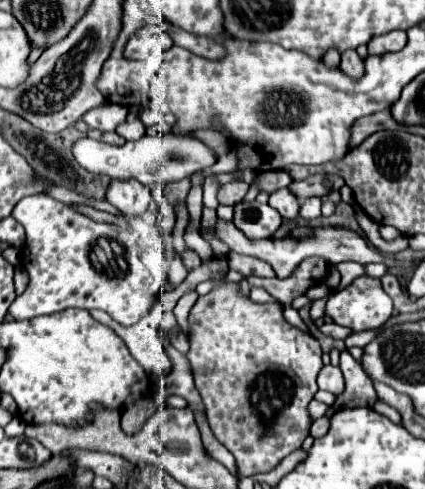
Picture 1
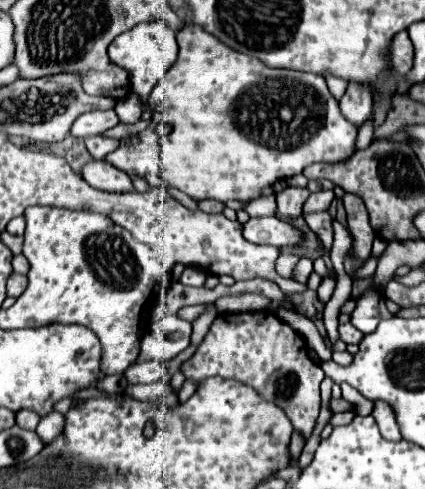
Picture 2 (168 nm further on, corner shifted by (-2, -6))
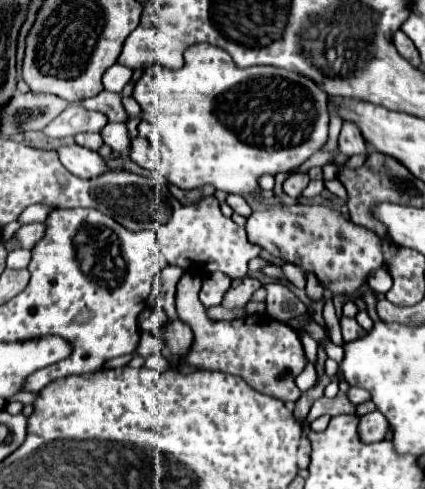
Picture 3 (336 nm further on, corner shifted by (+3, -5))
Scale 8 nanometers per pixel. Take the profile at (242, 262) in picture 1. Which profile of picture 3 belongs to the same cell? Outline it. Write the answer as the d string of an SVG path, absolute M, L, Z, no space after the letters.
M281 282L265 284L265 288L267 288L267 314L271 318L287 322L287 320L307 312L305 304Z

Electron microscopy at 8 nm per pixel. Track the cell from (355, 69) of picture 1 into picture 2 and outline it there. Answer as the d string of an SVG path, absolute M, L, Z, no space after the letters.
M348 81L348 89L346 89L344 97L340 99L340 109L344 111L344 117L350 123L356 123L356 127L360 127L372 111L370 87L360 81Z

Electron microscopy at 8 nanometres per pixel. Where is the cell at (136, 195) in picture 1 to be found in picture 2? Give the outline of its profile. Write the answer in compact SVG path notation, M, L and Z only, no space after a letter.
M94 159L94 161L86 163L82 177L86 183L90 183L92 187L106 191L106 193L130 193L130 191L134 191L130 175L112 167L110 163L104 163L104 161Z

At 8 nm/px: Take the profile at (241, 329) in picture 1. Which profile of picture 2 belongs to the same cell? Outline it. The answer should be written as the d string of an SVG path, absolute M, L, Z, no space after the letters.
M270 311L220 313L194 357L184 361L180 371L196 385L216 375L250 385L260 397L280 407L304 439L312 437L320 415L320 381L324 371L310 359L306 341Z

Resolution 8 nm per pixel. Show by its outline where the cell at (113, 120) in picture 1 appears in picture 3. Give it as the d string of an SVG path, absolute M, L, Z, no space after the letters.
M67 106L57 118L53 118L43 128L43 134L49 138L65 138L75 136L79 132L101 132L105 124L107 124L105 114L85 110L83 106Z

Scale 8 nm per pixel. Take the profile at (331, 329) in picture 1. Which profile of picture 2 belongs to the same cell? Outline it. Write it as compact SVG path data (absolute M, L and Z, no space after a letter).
M344 323L344 325L340 325L338 327L338 331L340 331L340 339L344 341L344 343L354 343L354 345L358 345L360 343L360 339L364 337L364 333L362 331L358 331L352 323Z

